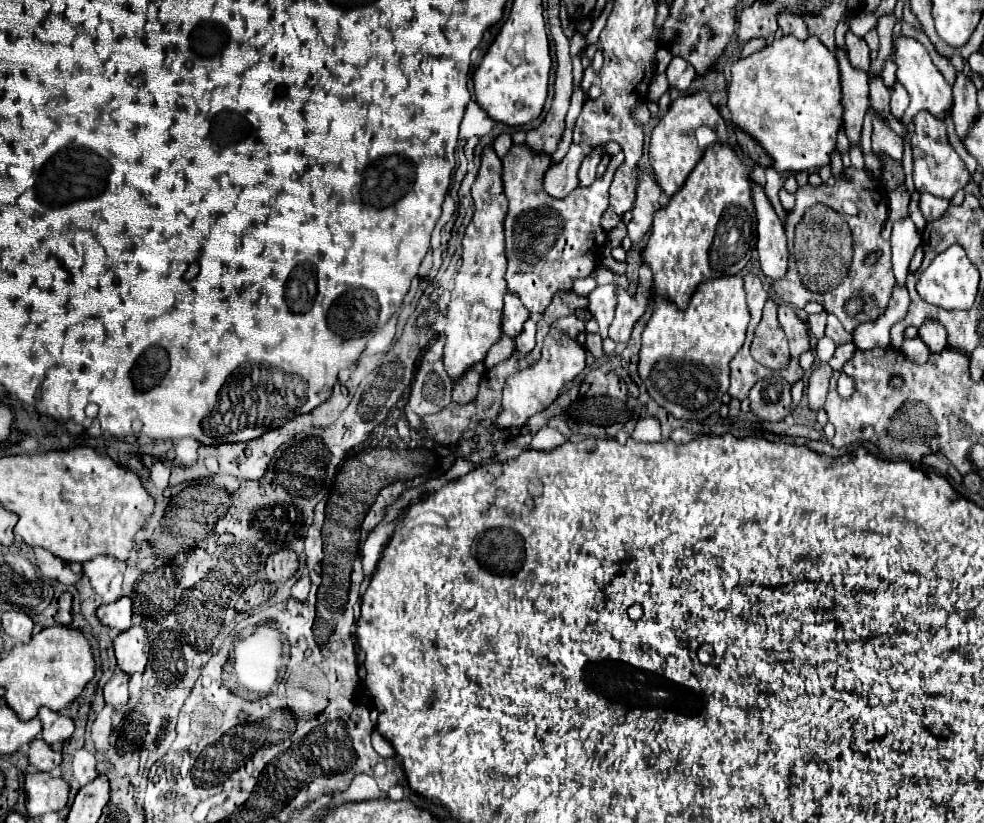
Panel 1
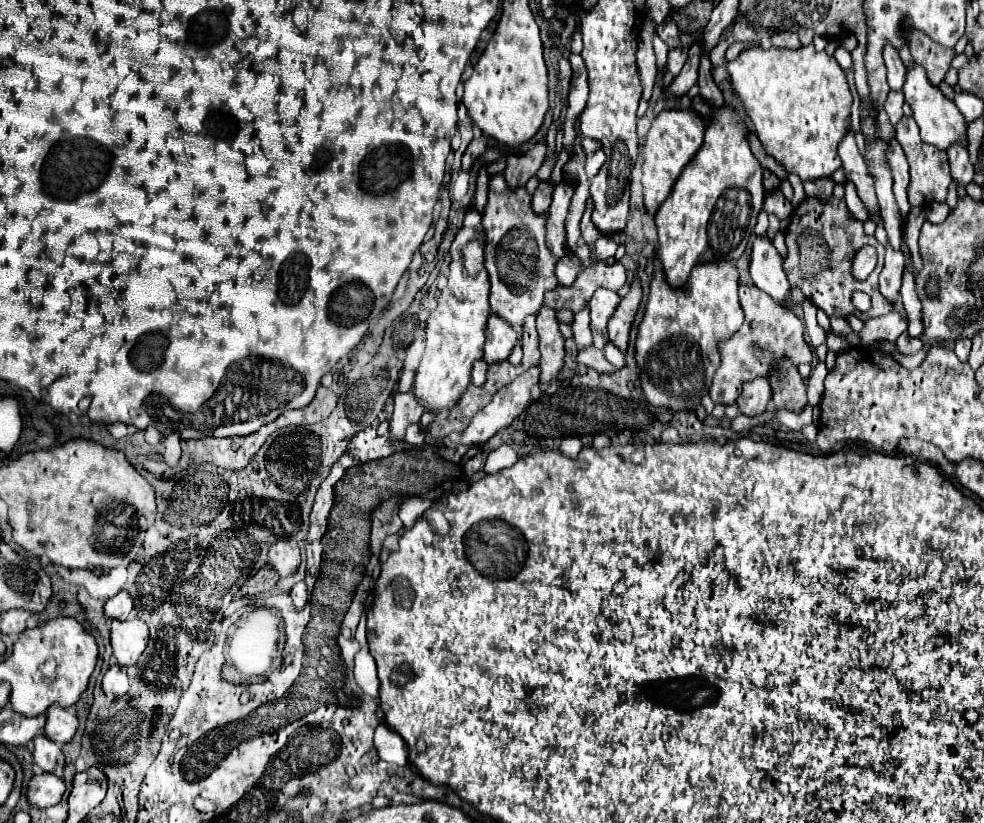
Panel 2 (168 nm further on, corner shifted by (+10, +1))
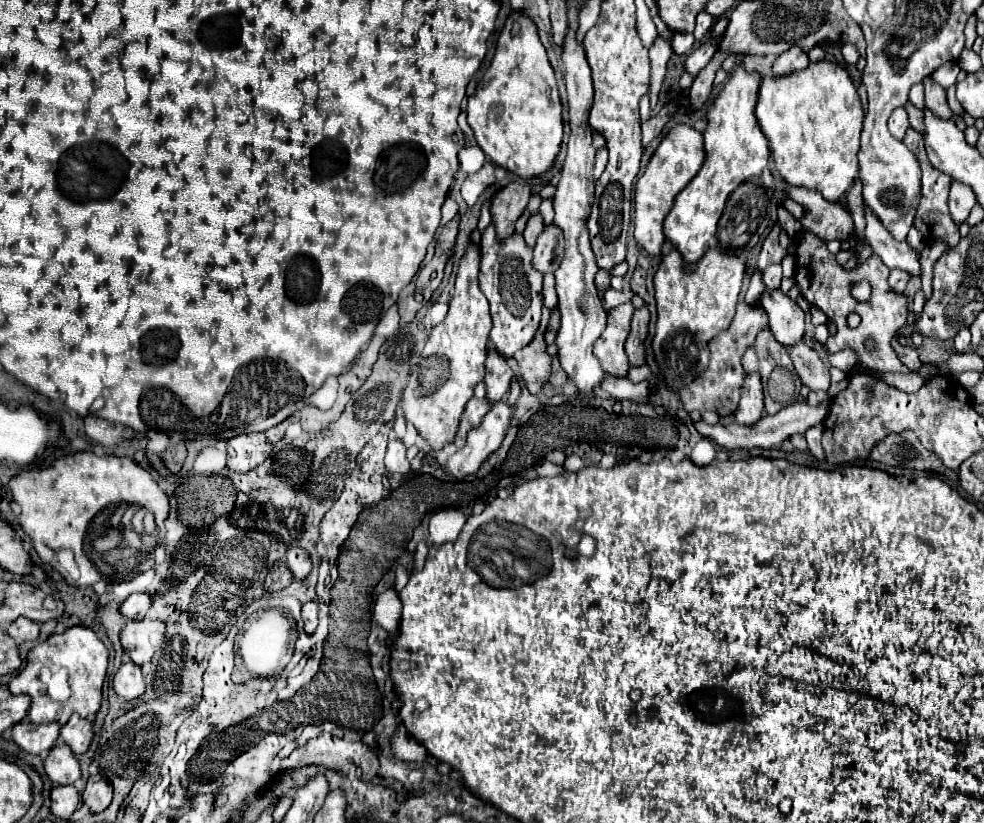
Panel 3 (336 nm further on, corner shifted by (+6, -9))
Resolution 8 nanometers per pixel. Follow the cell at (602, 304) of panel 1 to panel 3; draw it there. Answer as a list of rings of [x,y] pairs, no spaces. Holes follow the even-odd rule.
[[[631,303],[617,305],[607,311],[607,329],[595,341],[595,357],[601,361],[605,373],[625,377],[629,369],[627,355],[623,351],[623,343],[629,335],[629,323],[635,307]]]

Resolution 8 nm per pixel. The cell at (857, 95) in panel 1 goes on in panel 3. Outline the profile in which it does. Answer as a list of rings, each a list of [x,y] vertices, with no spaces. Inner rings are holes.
[[[865,205],[865,239],[873,247],[873,253],[877,253],[889,269],[903,269],[909,275],[919,275],[919,253],[911,249],[907,243],[899,243],[891,237],[891,233],[877,221],[877,215]]]

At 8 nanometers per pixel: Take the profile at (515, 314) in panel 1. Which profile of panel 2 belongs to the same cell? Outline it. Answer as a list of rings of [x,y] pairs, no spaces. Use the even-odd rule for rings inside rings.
[[[491,315],[487,321],[487,341],[485,341],[483,361],[487,365],[507,361],[515,343],[517,343],[515,331],[511,327],[505,327],[505,323],[501,323],[501,319],[493,319],[493,315]]]

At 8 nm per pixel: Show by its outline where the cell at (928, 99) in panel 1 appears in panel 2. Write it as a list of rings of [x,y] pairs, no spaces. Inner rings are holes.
[[[915,65],[915,69],[907,71],[907,81],[905,81],[903,91],[905,91],[905,101],[913,109],[913,117],[921,129],[921,139],[925,143],[937,147],[939,151],[947,151],[953,145],[967,147],[967,123],[965,123],[963,115],[959,113],[959,109],[955,107],[953,101],[943,97],[939,87],[933,87],[929,83],[929,79],[927,79],[925,71],[921,71],[921,67]]]

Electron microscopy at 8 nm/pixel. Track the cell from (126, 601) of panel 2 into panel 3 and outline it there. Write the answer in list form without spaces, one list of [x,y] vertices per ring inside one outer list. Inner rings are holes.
[[[133,593],[125,599],[125,603],[119,607],[119,611],[127,619],[143,619],[149,607],[151,607],[151,597],[149,595]]]

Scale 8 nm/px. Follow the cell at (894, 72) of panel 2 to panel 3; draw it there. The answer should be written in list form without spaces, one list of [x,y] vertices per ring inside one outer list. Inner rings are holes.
[[[911,101],[905,103],[905,111],[907,111],[907,115],[909,115],[909,123],[911,123],[911,127],[917,129],[919,133],[923,133],[923,111],[917,109]]]

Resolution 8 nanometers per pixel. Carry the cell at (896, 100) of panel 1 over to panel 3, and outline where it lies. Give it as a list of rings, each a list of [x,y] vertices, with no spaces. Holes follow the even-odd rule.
[[[895,109],[889,117],[889,131],[895,139],[903,139],[905,137],[905,131],[909,129],[909,121],[907,121],[907,113],[905,109]]]

